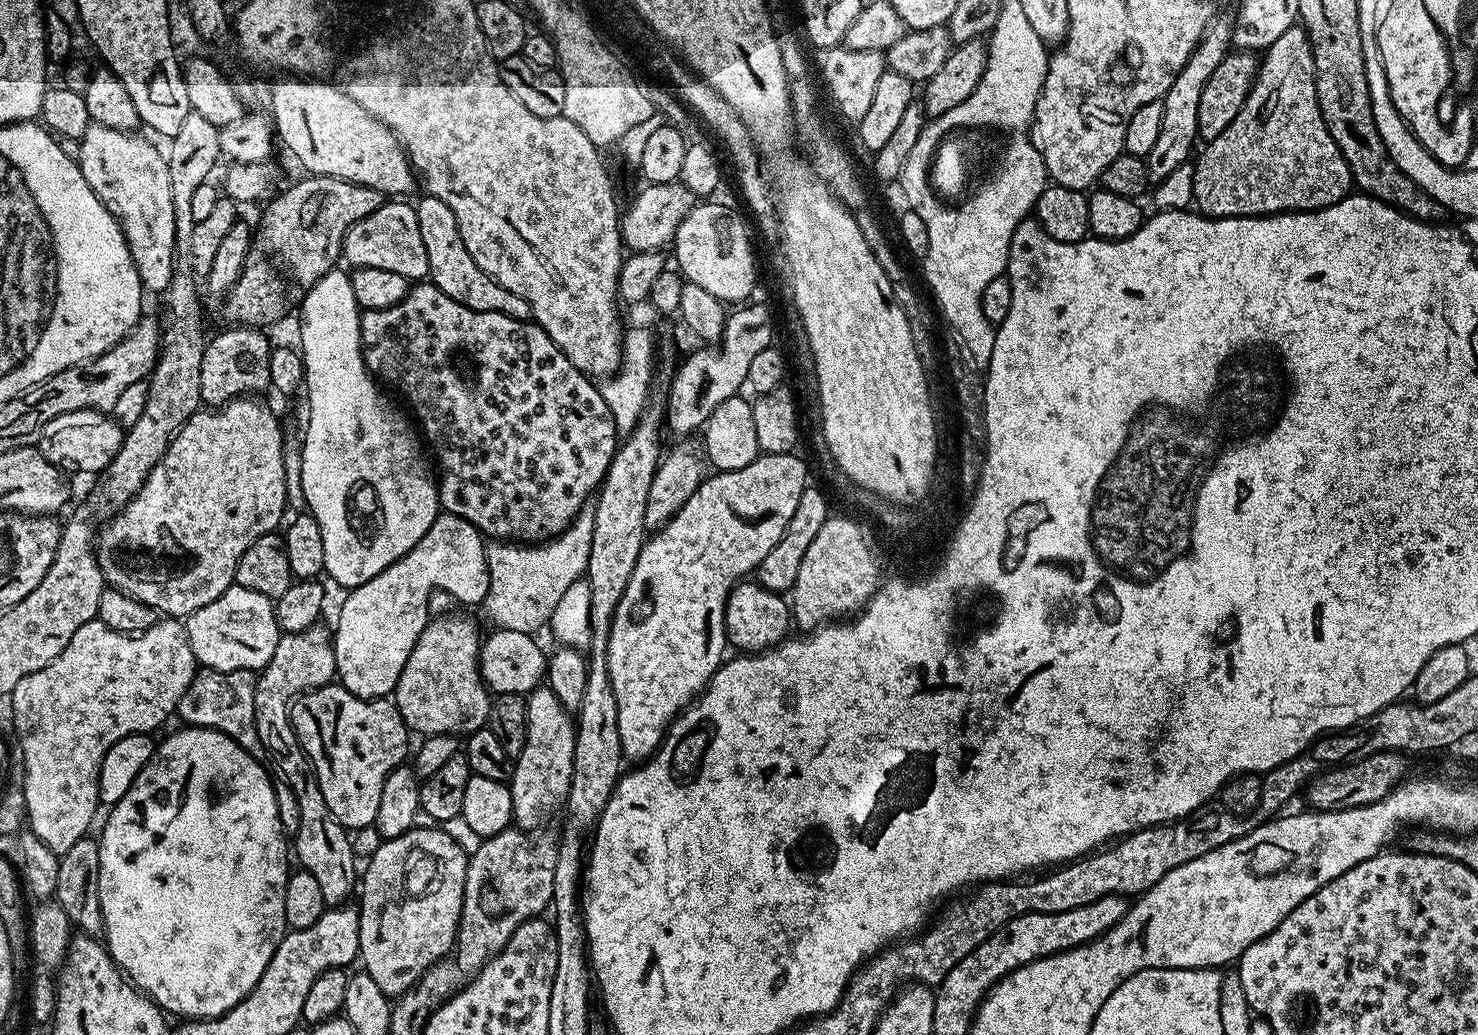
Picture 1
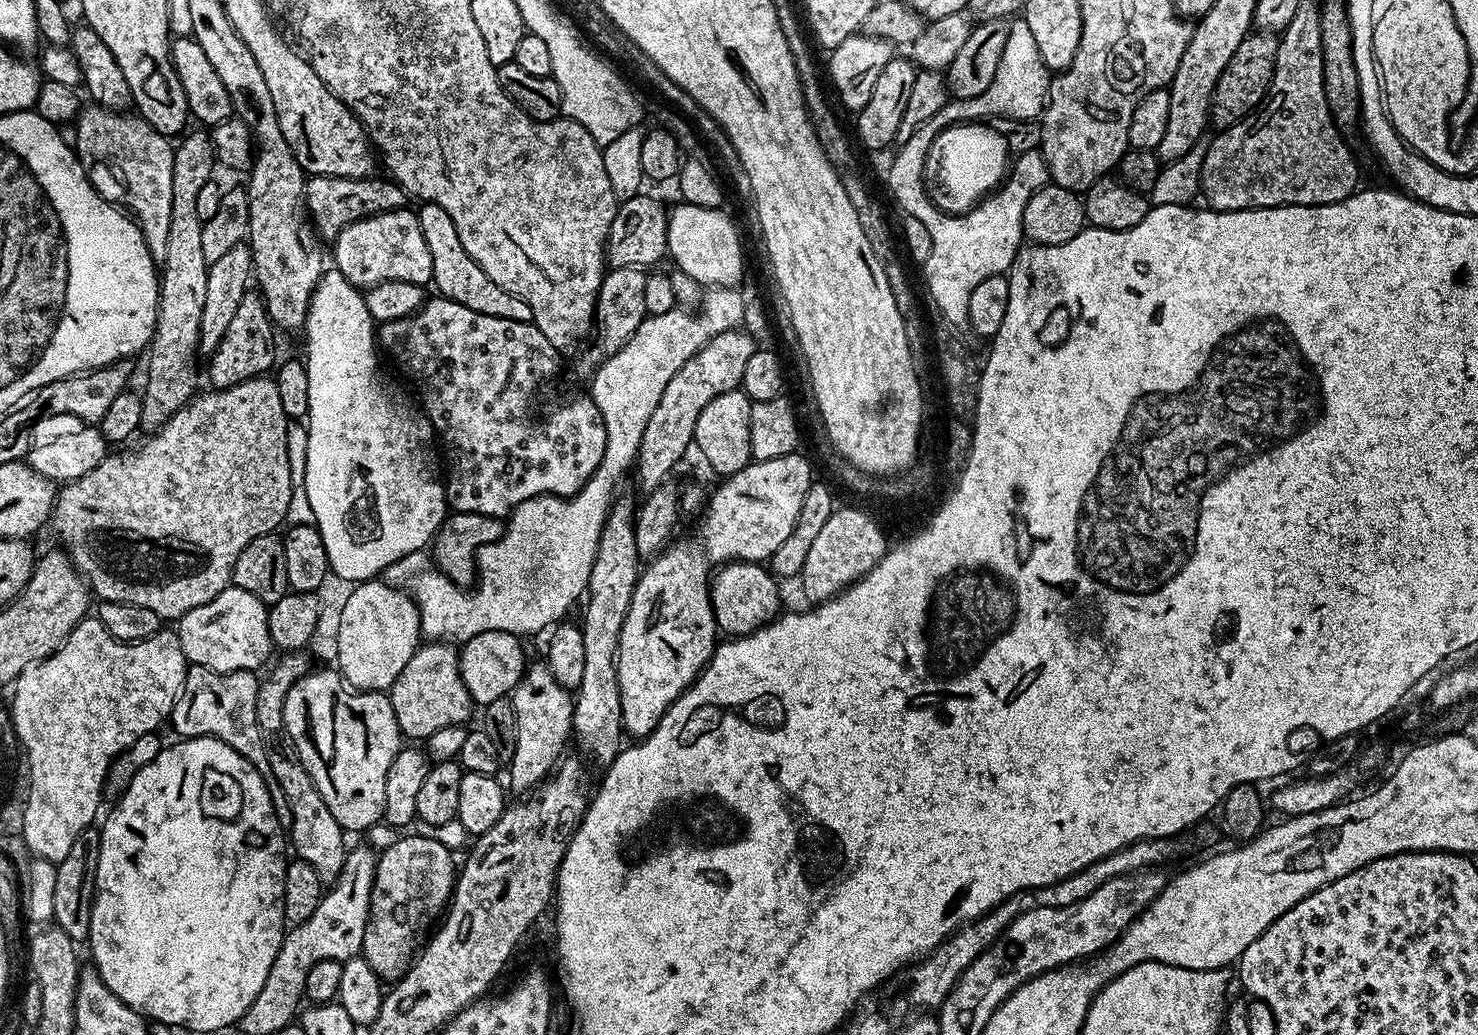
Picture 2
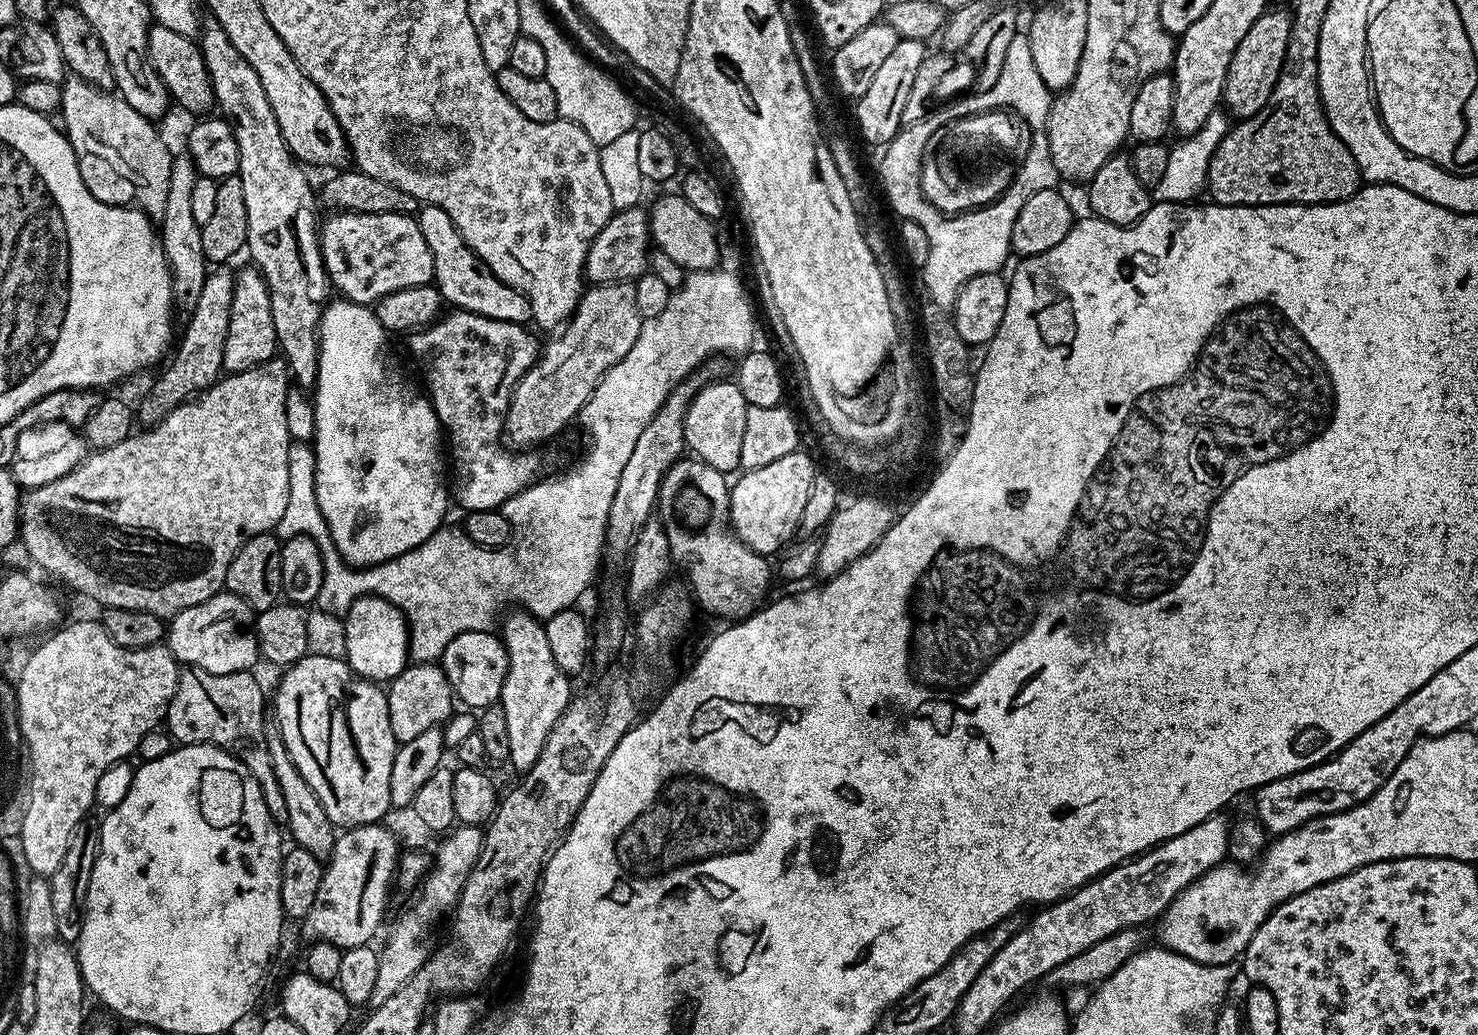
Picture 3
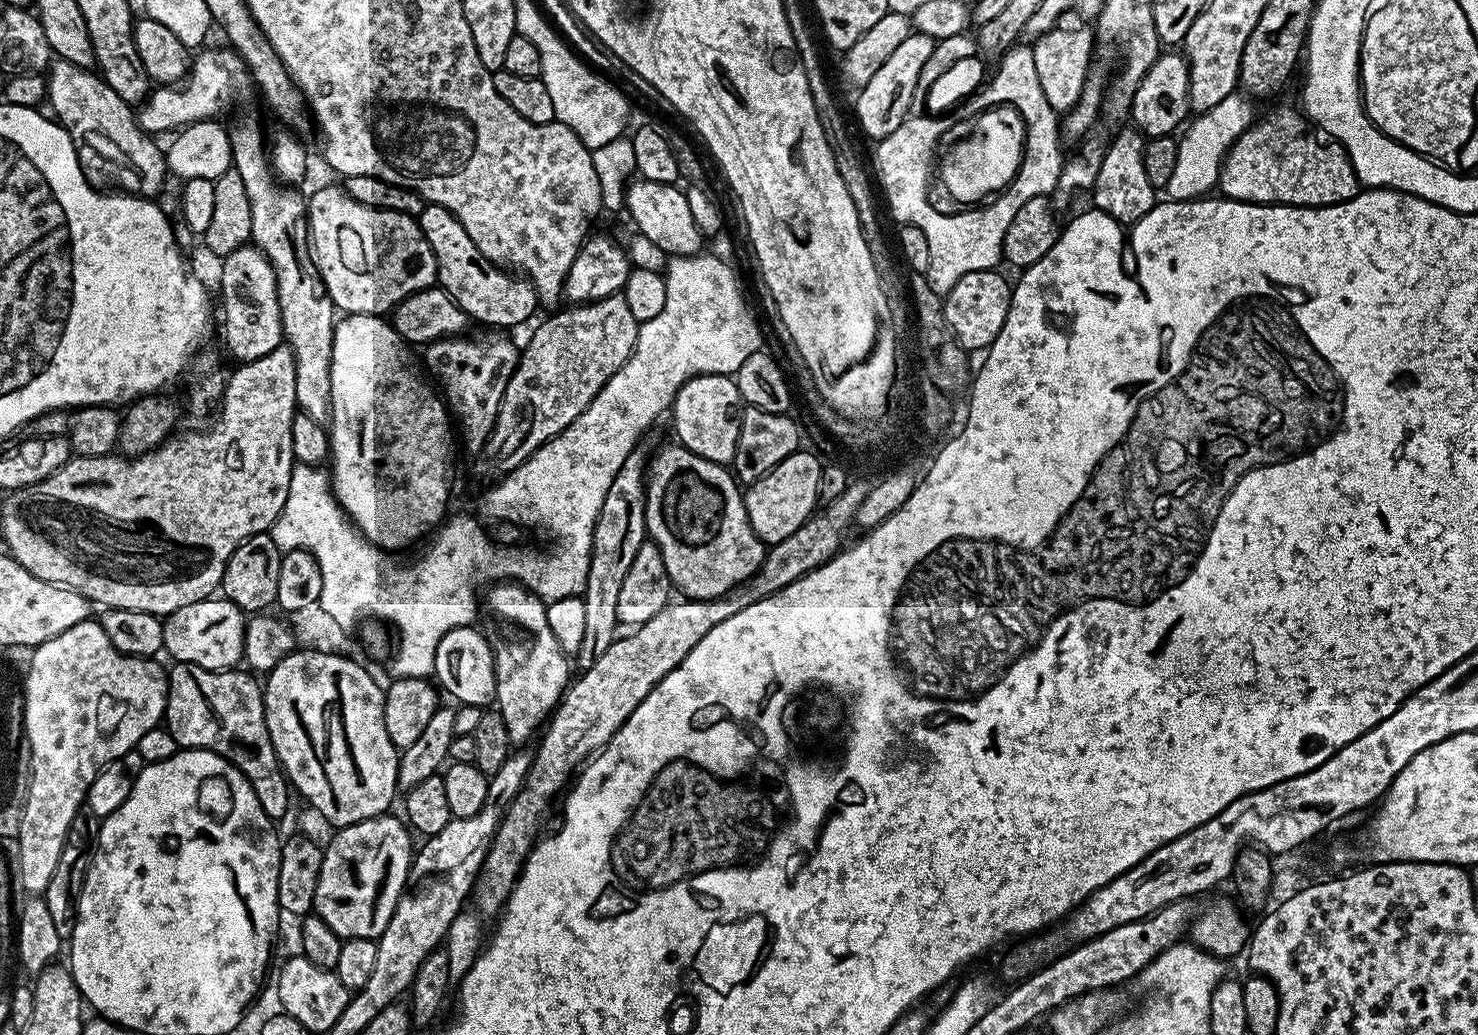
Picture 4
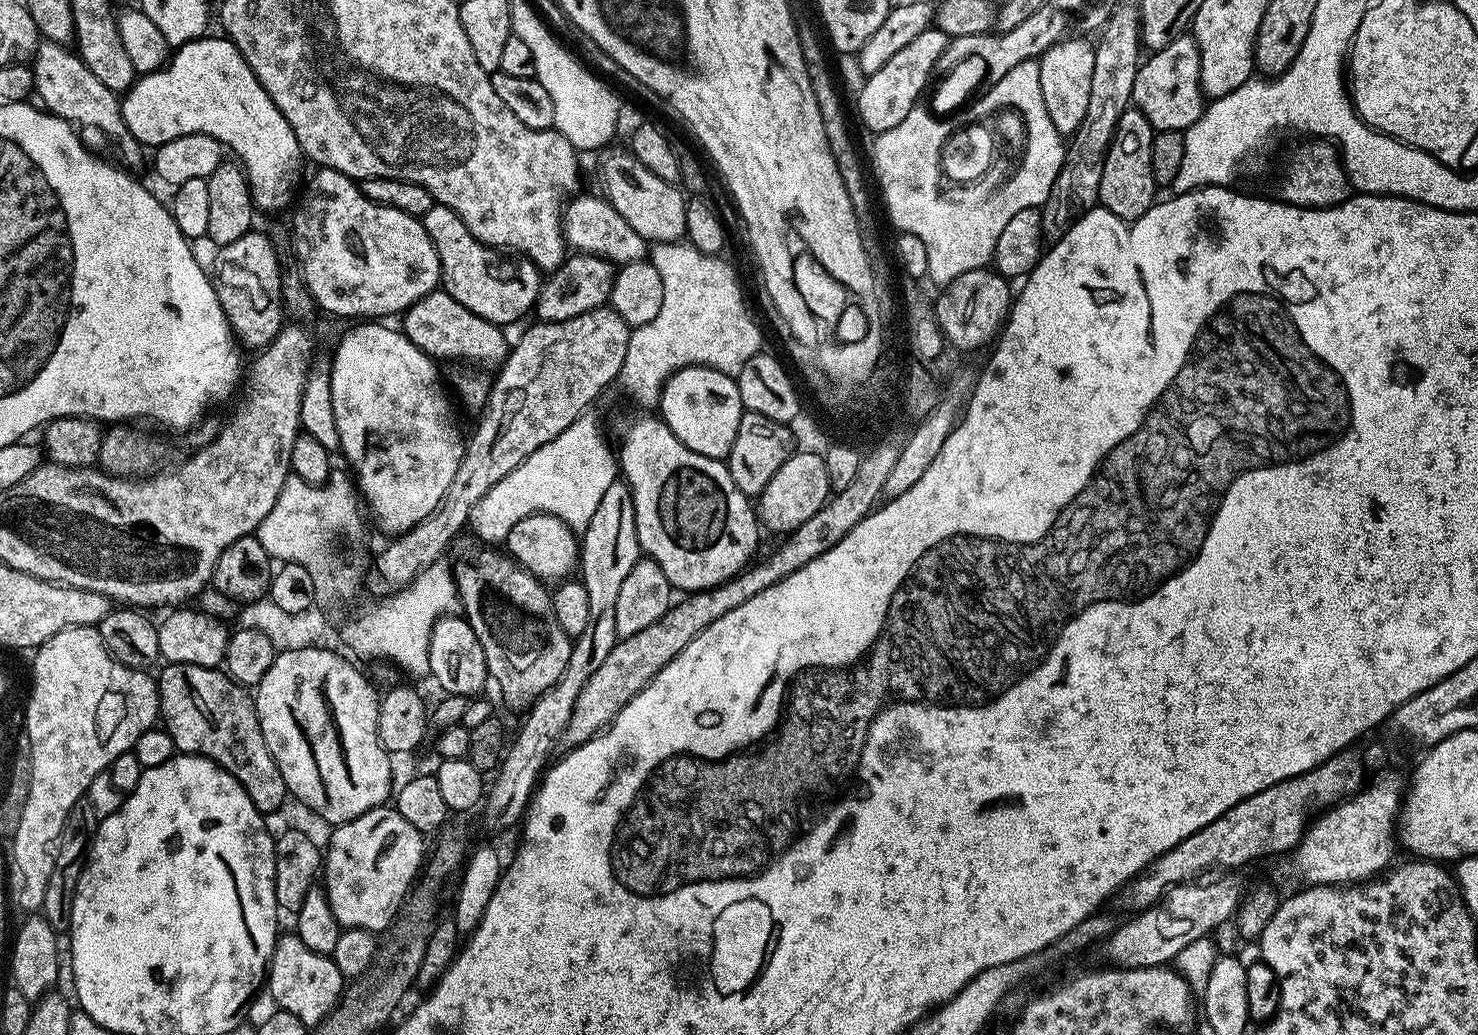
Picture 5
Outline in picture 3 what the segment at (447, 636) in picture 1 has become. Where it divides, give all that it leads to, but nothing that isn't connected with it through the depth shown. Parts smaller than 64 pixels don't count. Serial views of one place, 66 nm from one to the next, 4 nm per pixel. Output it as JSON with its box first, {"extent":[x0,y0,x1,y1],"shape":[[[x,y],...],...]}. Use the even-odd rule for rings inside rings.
{"extent":[387,662,454,744],"shape":[[[412,662],[387,685],[390,730],[400,744],[410,742],[424,730],[445,723],[454,712],[454,693],[443,667],[436,662]]]}

